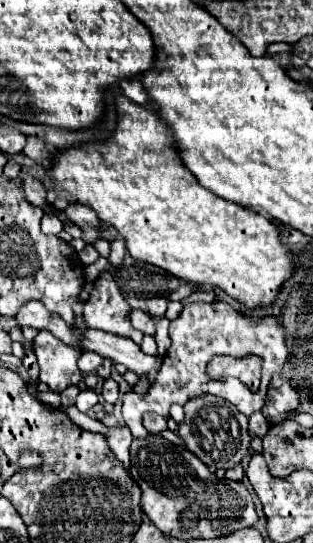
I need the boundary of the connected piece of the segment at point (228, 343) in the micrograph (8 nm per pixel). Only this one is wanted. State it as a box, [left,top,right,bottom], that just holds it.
[123,301,287,439]

